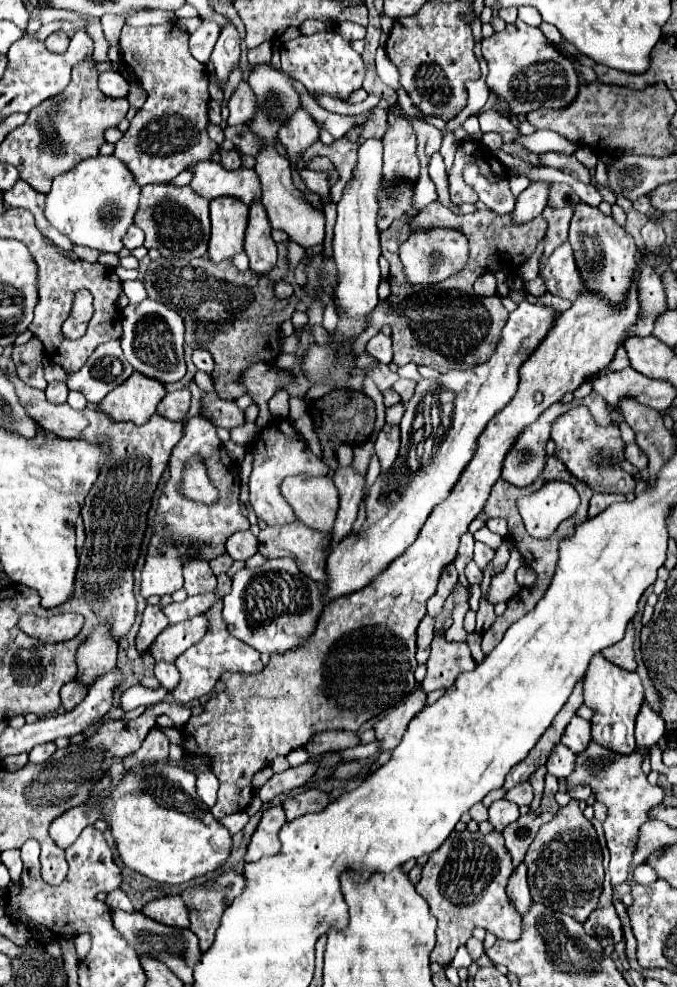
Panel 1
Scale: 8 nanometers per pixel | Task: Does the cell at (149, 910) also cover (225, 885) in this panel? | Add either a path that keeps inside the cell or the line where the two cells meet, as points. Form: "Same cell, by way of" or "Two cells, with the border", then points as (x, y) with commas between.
Two cells, with the border (181, 895), (189, 910), (189, 929)

